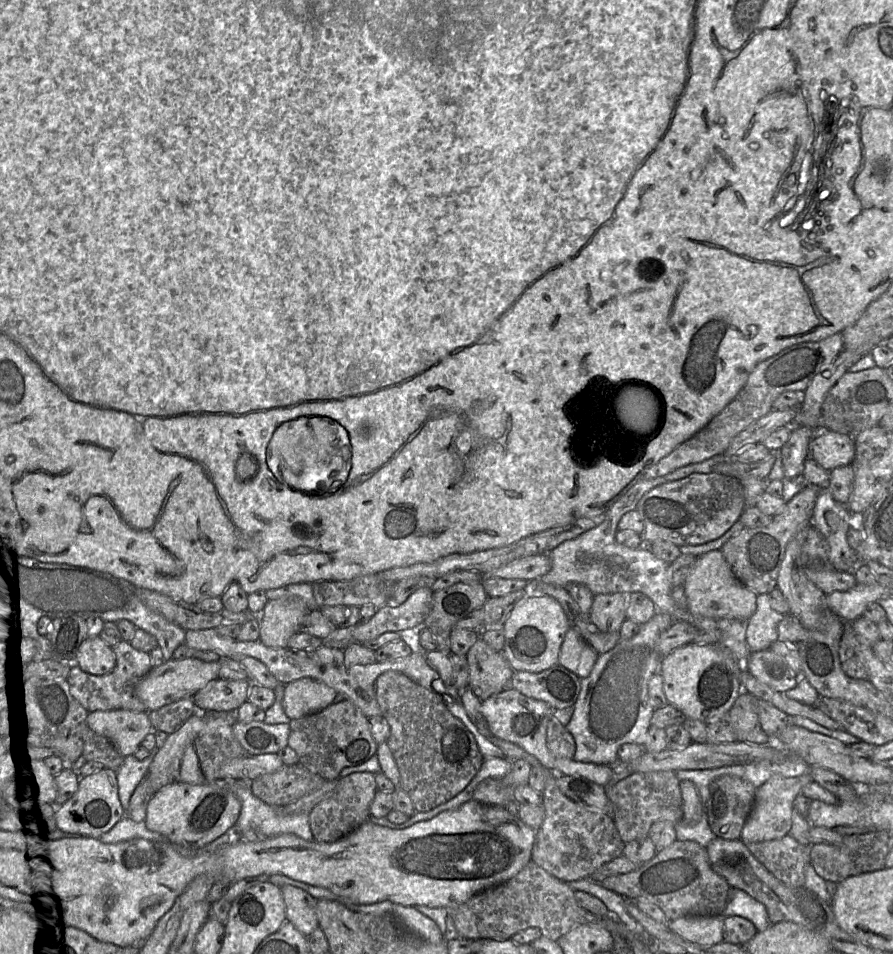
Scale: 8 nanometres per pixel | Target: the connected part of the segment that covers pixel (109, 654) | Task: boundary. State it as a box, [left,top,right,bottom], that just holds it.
[76,636,116,674]

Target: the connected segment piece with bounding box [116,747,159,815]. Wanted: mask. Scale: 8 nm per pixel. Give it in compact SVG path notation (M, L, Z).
M155 747L150 751L149 756L142 760L137 759L134 755L124 757L122 765L116 772L119 785L119 799L126 810L126 815L130 799L139 782L148 774L148 768L158 750Z

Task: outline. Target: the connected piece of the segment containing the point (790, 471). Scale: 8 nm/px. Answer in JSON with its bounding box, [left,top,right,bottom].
[779,426,816,480]

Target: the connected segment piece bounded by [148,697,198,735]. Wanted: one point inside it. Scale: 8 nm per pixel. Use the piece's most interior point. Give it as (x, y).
(169, 718)

